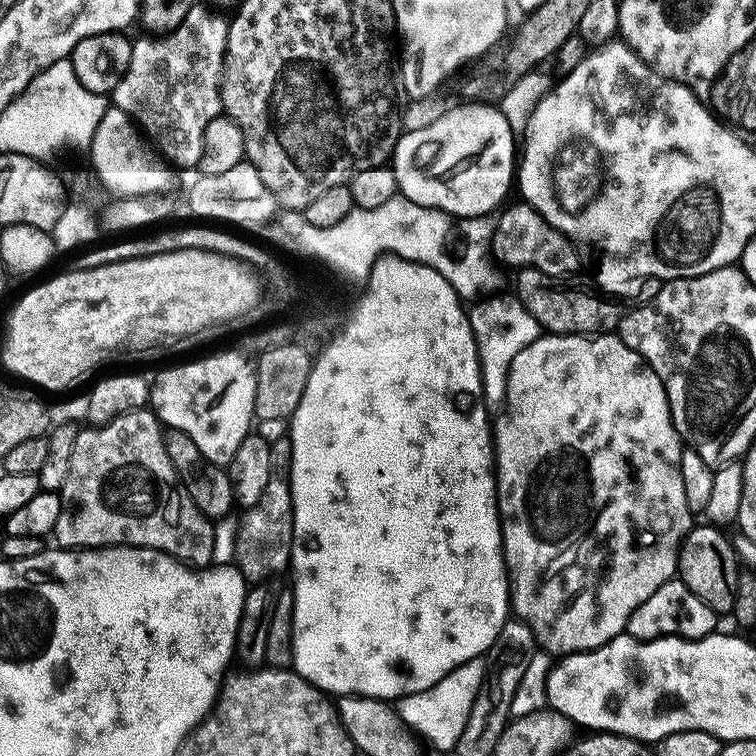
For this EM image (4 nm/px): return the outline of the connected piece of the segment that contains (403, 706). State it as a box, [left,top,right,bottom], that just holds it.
[398,659,484,753]

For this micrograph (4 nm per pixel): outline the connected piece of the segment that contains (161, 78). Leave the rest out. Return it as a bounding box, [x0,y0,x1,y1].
[110,6,228,169]

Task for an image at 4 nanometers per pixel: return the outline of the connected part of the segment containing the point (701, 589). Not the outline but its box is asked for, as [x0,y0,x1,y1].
[678,522,741,614]

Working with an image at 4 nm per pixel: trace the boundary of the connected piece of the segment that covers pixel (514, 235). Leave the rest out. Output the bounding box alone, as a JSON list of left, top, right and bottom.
[492,202,581,276]

